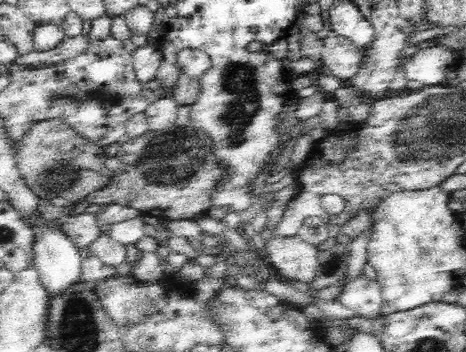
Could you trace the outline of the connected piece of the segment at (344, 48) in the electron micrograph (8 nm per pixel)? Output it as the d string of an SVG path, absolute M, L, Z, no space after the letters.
M344 36L324 38L324 51L320 65L332 71L332 76L344 84L356 78L362 66L363 54Z

